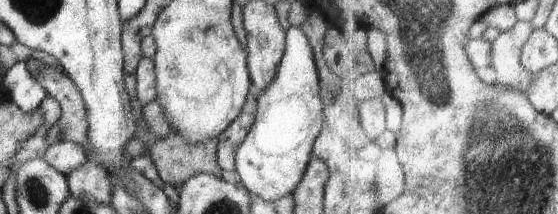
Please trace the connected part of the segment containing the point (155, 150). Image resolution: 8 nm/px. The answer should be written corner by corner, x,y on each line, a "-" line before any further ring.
173,129
167,137
155,139
149,147
152,164
161,181
176,188
182,186
194,174
200,174
201,172
212,174
216,178
222,178
221,170
216,160
216,151
216,138
206,139
206,141
196,144
189,144
181,134

